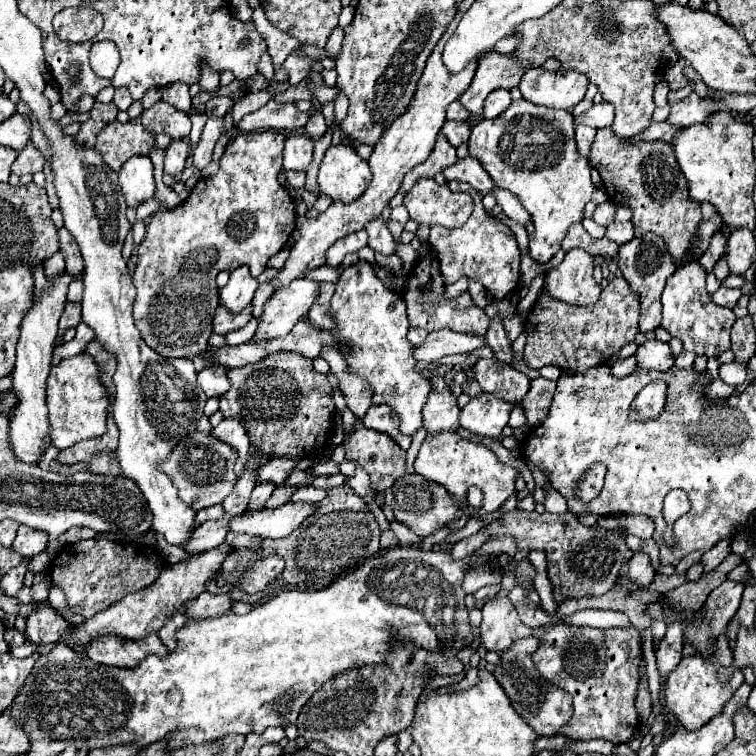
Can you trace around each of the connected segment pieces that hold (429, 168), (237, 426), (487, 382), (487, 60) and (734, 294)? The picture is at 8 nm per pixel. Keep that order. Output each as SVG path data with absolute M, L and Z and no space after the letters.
M436 137L436 145L430 153L430 157L422 163L422 165L416 165L406 177L404 177L404 183L400 187L400 191L404 191L404 194L408 193L410 187L414 187L414 183L418 183L420 179L426 179L426 177L434 177L438 171L442 171L444 167L452 165L456 161L456 149L446 141L446 137Z
M224 419L218 427L212 429L212 437L236 447L239 458L234 466L234 471L238 477L241 476L244 471L244 465L248 461L250 447L250 441L246 437L246 429L242 429L242 423L240 421L232 421L232 419Z
M478 359L474 375L482 391L494 393L504 401L520 401L530 389L530 379L524 373L518 373L508 363L500 363L498 359Z
M490 51L480 57L476 75L470 87L460 95L460 103L470 111L470 115L480 115L484 99L494 89L512 89L518 87L522 75L528 69L518 61L514 53L496 53Z
M722 285L722 287L712 295L712 299L714 299L716 305L722 305L722 307L732 309L732 307L736 305L736 301L740 299L740 295L742 295L740 289L728 289L728 287Z

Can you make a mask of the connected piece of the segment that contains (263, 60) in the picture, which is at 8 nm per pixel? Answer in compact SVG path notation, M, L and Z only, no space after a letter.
M268 52L264 53L261 56L257 64L257 67L259 73L261 73L266 79L270 81L272 80L274 76L274 67L273 67L272 59L268 54Z

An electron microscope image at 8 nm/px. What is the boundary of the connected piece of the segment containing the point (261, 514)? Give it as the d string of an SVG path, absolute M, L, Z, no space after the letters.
M286 503L276 509L260 509L248 515L242 513L230 519L228 529L234 533L280 539L290 535L314 509L316 505L310 503Z

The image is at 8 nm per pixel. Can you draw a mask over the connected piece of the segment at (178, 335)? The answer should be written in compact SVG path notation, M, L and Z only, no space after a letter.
M272 129L240 133L228 143L216 175L200 179L188 199L178 207L156 211L150 217L146 235L136 247L138 263L132 281L138 293L134 301L134 321L142 333L142 339L162 357L194 357L204 353L218 307L216 275L220 271L234 271L246 263L252 277L258 277L266 269L268 259L276 255L290 239L290 233L296 227L296 203L278 183L284 139L286 135Z

